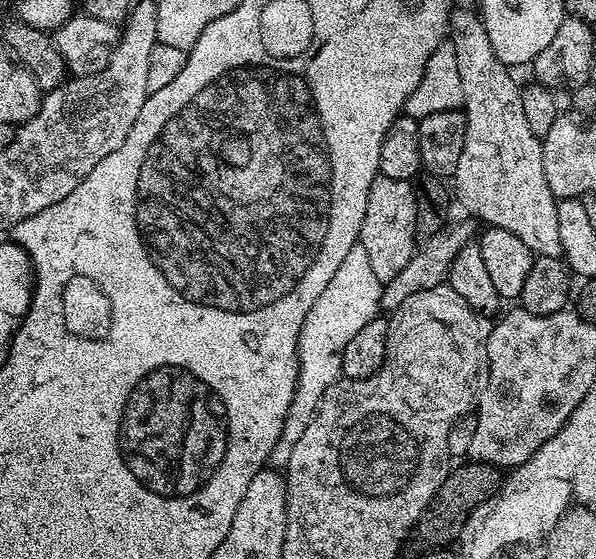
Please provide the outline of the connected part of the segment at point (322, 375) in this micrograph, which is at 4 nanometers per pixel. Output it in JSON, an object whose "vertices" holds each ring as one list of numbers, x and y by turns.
{"vertices":[[360,245,353,247,347,257,335,269,335,277,327,281,327,289,319,293,315,305,311,305,311,313,303,321,303,329,299,333,297,346,297,392,291,401,291,409,283,425,283,433,269,454,268,466,283,469,291,461,291,449,295,449,295,441,303,437,303,429,311,421,323,393,331,384,342,378,343,349,367,321,378,318,381,311,381,288,379,277,371,270,367,251]]}

